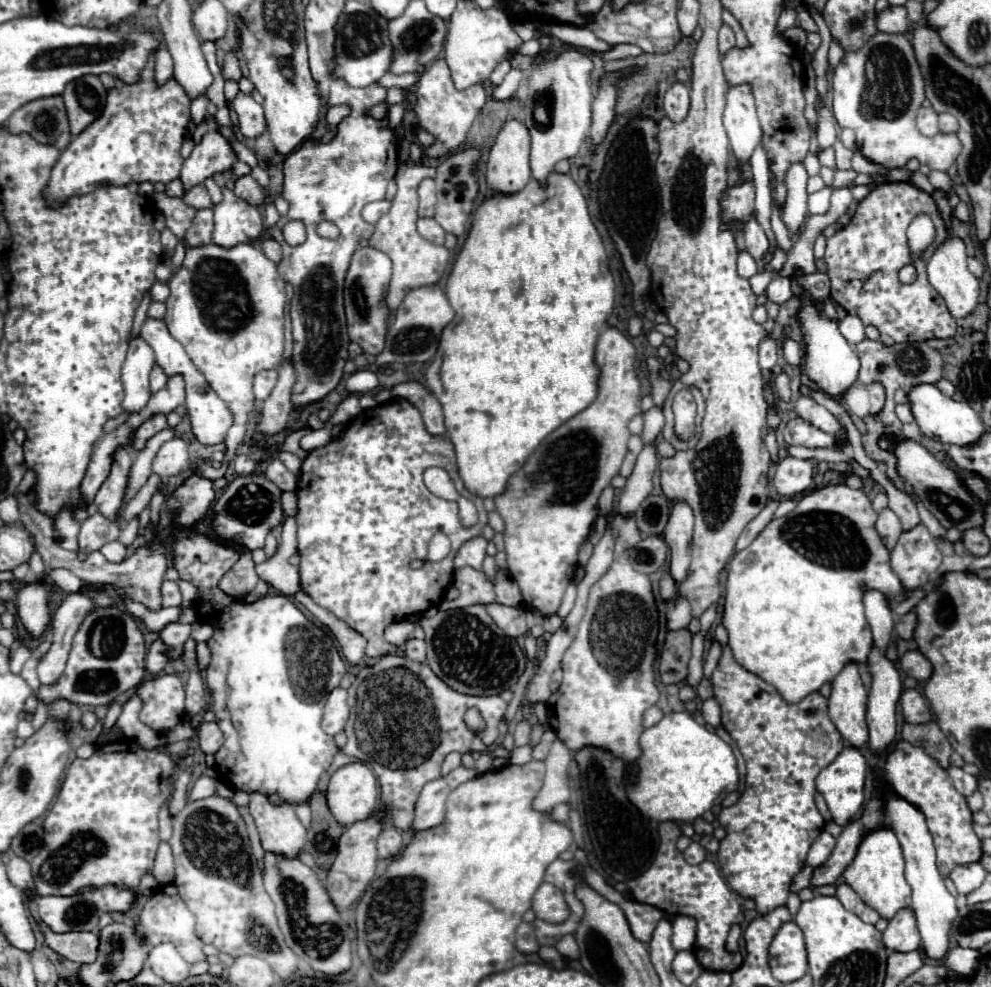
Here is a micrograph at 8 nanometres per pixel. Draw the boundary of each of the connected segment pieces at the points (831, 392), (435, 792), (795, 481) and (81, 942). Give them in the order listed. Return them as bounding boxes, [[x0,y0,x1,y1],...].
[[798,291,860,399],[412,767,478,831],[772,457,814,497],[38,923,100,963]]

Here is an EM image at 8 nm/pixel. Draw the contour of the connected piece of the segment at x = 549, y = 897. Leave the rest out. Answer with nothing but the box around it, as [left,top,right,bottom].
[532,883,570,923]

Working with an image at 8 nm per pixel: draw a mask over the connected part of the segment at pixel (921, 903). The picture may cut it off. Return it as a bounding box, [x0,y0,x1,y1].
[882,791,956,959]

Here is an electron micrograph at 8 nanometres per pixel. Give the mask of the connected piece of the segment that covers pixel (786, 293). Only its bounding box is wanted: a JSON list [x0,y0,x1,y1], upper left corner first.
[766,275,792,303]

